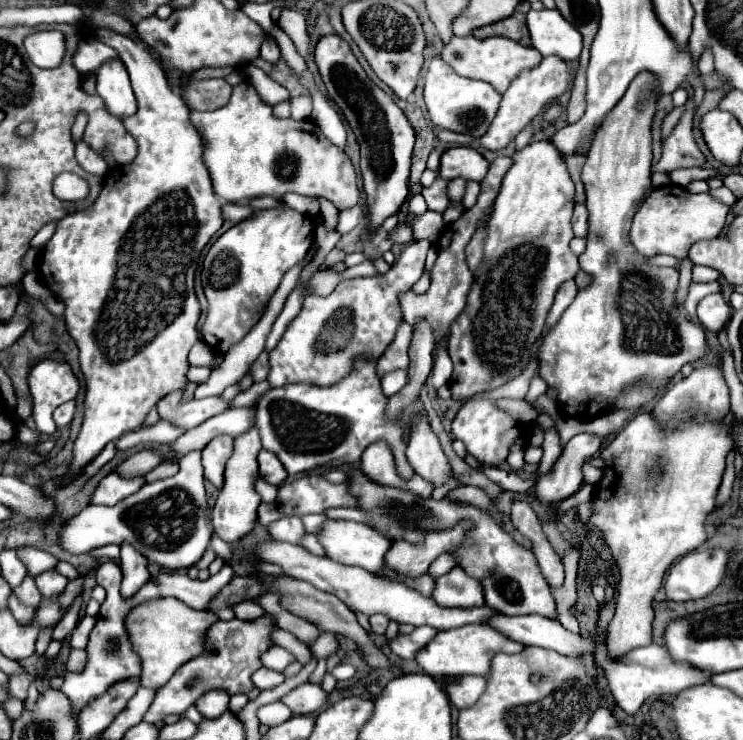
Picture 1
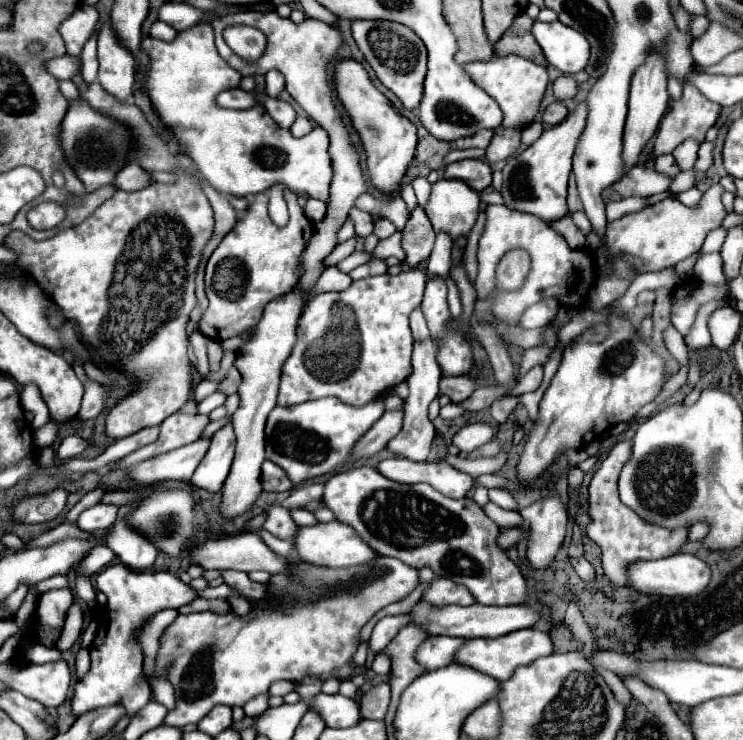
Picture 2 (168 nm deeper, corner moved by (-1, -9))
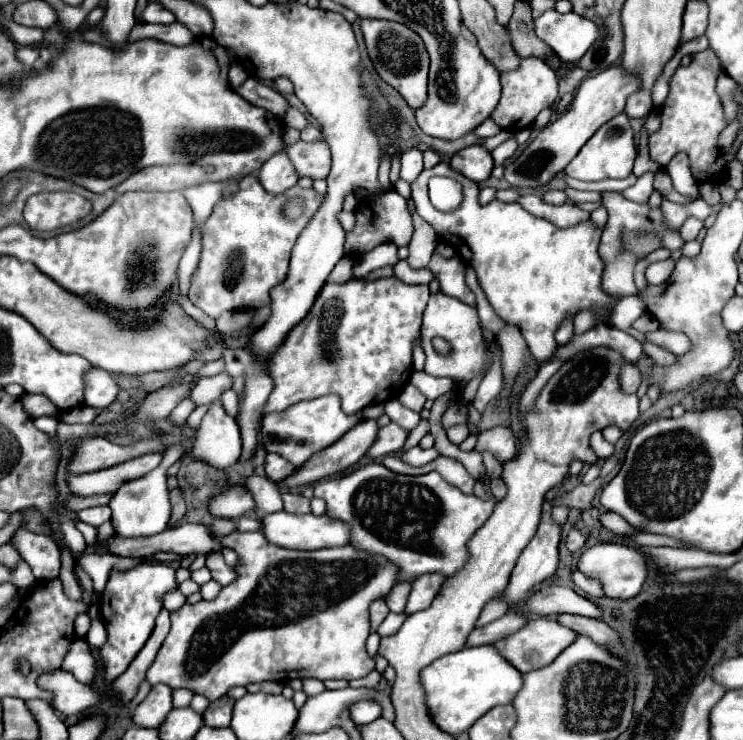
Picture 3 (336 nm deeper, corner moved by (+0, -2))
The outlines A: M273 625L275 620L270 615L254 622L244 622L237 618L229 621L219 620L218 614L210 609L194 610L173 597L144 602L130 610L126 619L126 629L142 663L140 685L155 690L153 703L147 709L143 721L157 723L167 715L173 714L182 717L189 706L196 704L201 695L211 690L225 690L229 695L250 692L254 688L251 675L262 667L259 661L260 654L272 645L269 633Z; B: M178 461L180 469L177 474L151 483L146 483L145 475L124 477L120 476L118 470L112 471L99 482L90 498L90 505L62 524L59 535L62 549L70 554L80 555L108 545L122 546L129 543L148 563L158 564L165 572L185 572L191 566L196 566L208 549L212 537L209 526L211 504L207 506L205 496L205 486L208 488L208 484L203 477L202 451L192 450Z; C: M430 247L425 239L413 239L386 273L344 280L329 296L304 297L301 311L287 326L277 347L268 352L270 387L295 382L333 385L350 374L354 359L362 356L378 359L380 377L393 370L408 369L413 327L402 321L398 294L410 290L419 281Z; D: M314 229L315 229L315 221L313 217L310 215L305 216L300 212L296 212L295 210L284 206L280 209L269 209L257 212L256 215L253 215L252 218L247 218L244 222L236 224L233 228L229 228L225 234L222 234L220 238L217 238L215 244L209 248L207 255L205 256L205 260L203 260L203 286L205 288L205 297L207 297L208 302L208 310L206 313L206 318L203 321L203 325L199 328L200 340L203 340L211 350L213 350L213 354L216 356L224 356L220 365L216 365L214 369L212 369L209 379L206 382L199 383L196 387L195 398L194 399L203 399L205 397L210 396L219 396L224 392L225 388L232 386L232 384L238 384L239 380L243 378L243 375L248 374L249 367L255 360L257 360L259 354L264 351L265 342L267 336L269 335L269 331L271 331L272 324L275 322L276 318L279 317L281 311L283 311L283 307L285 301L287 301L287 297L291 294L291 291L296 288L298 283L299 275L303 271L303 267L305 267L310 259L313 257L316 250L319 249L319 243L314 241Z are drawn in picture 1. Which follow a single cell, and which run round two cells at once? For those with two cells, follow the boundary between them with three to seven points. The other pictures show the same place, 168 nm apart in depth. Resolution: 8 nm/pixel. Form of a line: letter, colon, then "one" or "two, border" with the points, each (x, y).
A: two, border (218, 621), (206, 633), (209, 650), (185, 662), (163, 685), (155, 690)
B: two, border (145, 482), (139, 489), (112, 505), (90, 504)
C: two, border (402, 321), (396, 327), (391, 341), (377, 358)
D: two, border (314, 241), (301, 259), (282, 276), (278, 287), (272, 293), (259, 320), (223, 355)

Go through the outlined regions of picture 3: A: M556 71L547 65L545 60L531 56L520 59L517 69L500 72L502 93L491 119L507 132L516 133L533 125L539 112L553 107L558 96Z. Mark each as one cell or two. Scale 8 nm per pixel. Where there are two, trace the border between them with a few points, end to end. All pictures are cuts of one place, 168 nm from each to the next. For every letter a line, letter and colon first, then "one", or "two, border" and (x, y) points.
A: one

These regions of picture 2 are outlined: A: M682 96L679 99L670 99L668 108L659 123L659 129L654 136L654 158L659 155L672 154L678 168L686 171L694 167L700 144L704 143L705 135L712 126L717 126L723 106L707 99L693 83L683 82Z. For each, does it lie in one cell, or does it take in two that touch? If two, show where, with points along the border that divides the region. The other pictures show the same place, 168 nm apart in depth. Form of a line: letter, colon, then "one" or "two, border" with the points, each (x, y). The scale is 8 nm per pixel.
A: two, border (700, 143), (693, 138), (687, 138), (672, 153)

